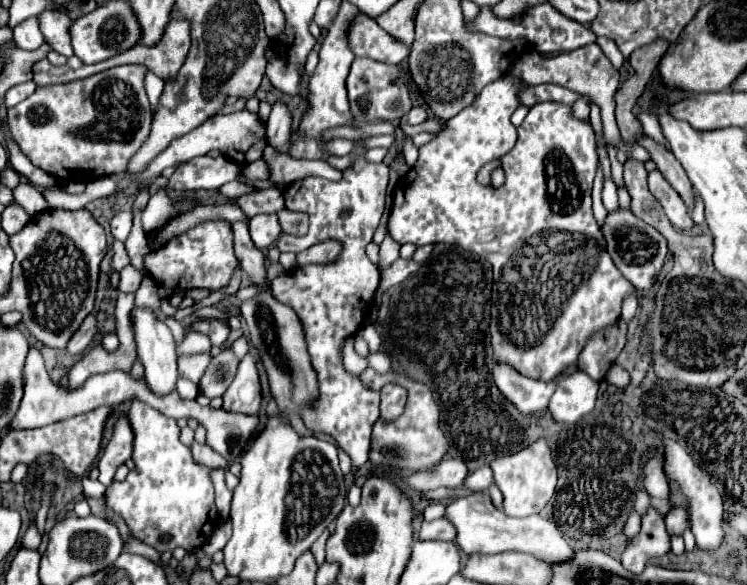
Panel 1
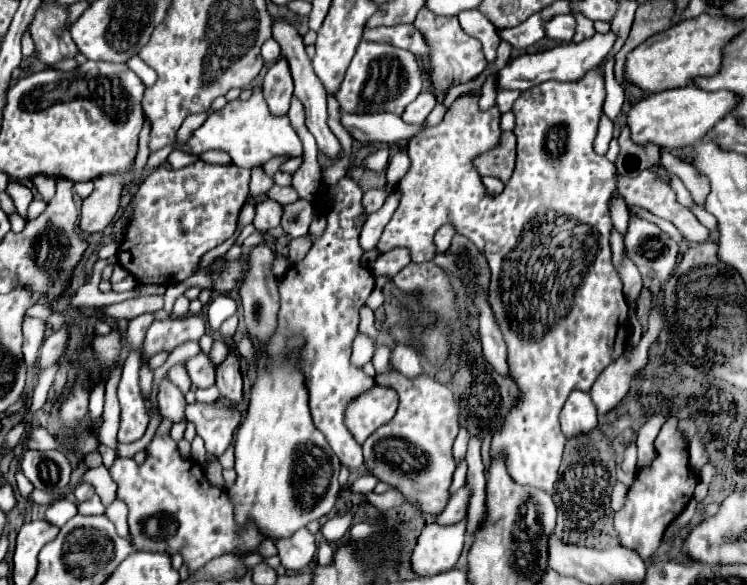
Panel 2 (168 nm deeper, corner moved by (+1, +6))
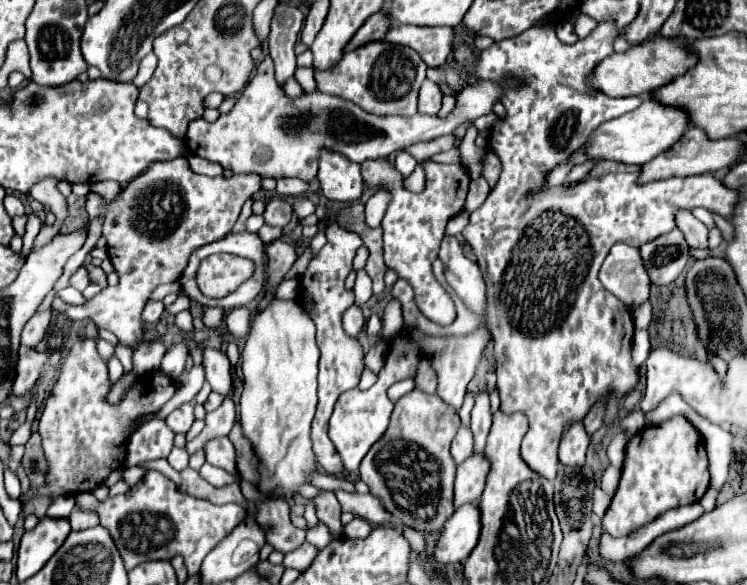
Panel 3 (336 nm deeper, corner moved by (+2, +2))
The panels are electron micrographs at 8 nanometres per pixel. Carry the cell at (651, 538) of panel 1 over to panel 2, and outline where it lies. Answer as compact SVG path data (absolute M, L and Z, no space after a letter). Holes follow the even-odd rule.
M668 418L664 422L654 442L658 458L652 462L648 470L642 470L636 476L634 486L628 490L624 508L614 514L614 528L618 532L620 544L624 548L634 548L634 552L638 552L642 560L648 560L658 550L658 546L662 544L664 530L690 502L694 486L698 482L692 468L688 466L688 456L686 456L684 442L676 424L678 424L676 418ZM690 474L692 474L692 480L690 480Z

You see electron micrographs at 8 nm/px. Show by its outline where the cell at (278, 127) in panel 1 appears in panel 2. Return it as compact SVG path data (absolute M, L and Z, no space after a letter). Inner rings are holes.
M284 58L274 62L272 68L268 70L264 84L262 84L262 92L264 92L264 100L270 108L270 112L274 116L288 114L290 100L292 100L292 76L290 76L288 62Z

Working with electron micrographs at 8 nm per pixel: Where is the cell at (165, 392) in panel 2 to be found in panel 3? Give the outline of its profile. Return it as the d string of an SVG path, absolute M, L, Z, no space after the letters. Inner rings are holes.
M183 404L179 406L177 410L173 410L167 418L165 418L167 426L175 432L175 434L187 434L191 424L195 422L195 416L193 416L193 404Z

